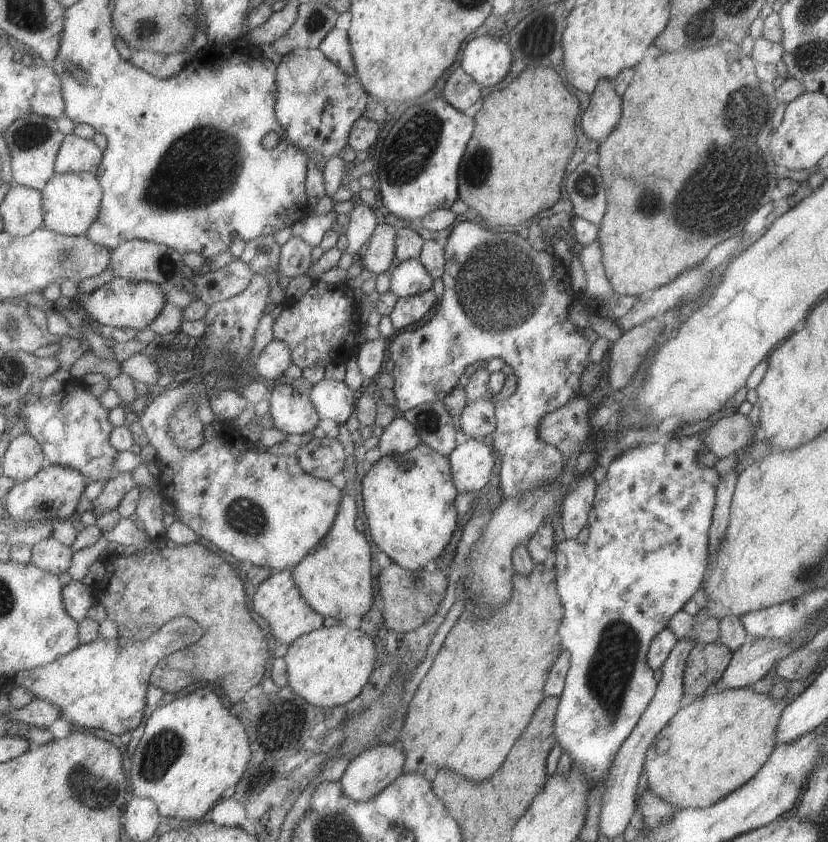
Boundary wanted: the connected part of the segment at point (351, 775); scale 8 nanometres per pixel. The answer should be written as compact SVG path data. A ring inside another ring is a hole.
M379 744L357 755L339 780L345 794L367 801L405 774L408 755L401 744Z

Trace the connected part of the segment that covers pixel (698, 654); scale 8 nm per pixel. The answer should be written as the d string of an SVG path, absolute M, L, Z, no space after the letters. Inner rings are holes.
M719 642L697 643L689 651L682 674L682 689L685 696L700 697L707 688L719 680L729 664L732 652Z

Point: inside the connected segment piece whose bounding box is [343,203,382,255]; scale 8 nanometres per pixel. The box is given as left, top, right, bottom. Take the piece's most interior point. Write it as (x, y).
(364, 218)

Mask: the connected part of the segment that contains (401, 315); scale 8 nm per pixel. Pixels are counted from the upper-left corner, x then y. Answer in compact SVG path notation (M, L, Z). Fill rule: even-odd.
M432 289L414 297L400 297L393 314L390 314L395 328L401 331L403 328L423 320L427 316L427 312L431 312L431 308L437 304L437 300L439 298Z

